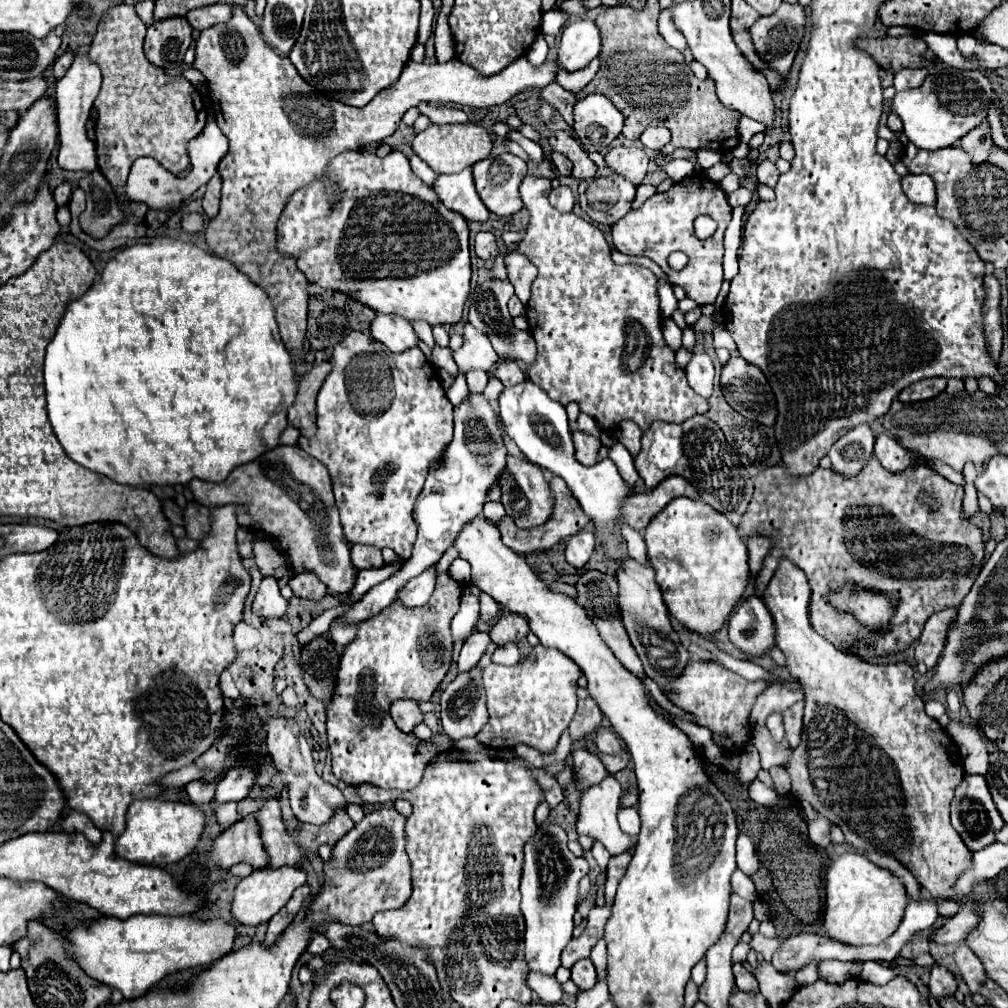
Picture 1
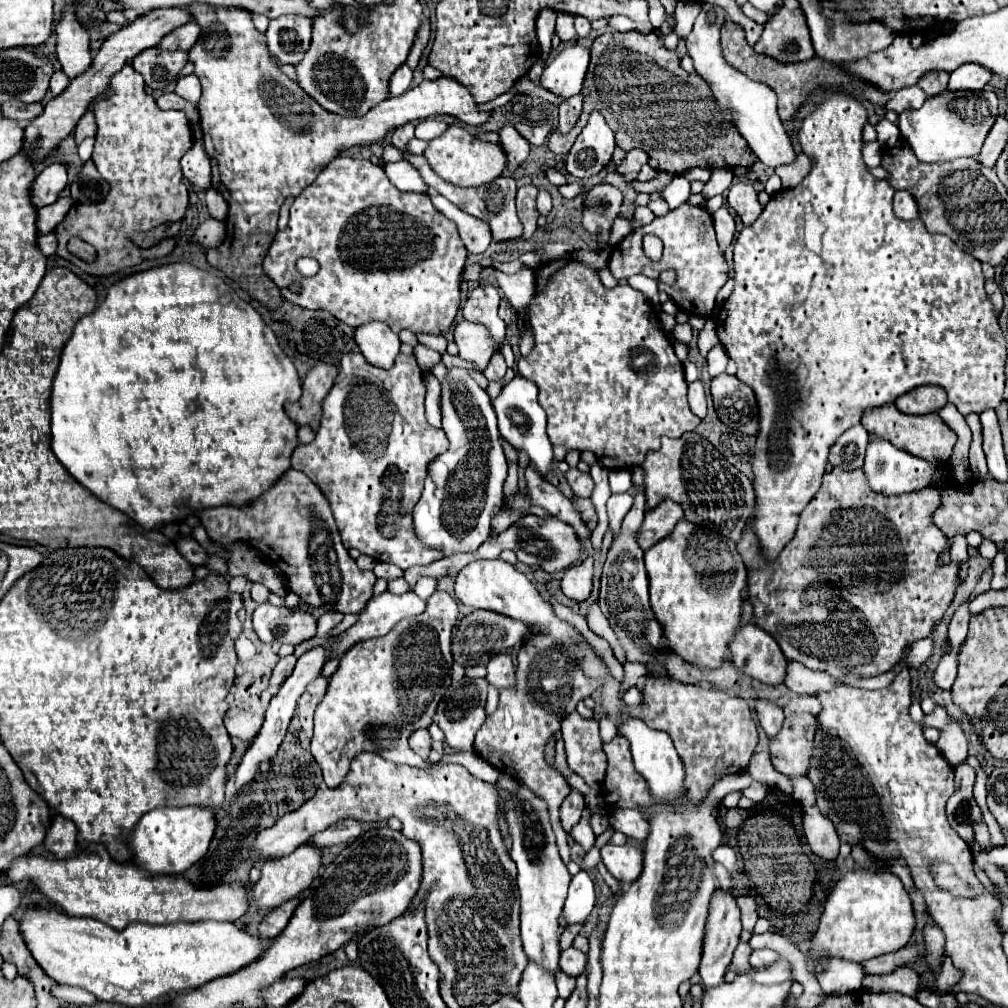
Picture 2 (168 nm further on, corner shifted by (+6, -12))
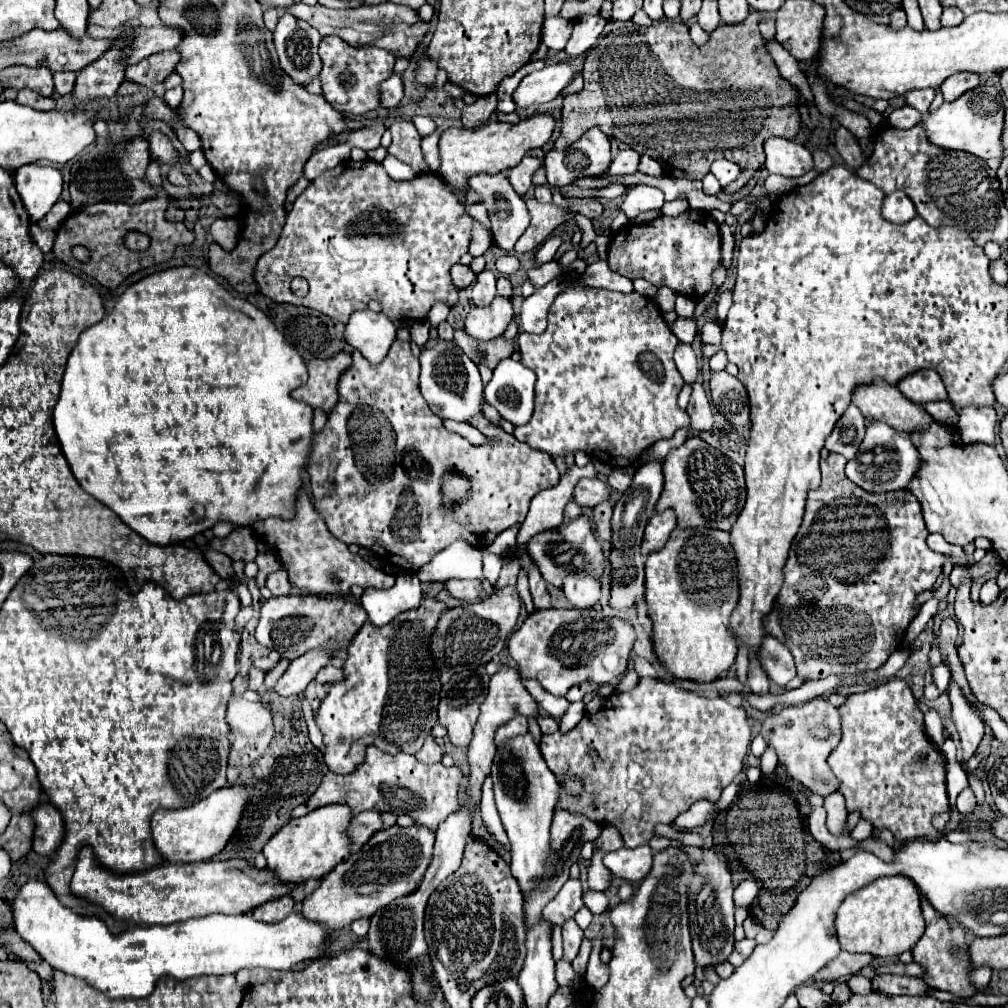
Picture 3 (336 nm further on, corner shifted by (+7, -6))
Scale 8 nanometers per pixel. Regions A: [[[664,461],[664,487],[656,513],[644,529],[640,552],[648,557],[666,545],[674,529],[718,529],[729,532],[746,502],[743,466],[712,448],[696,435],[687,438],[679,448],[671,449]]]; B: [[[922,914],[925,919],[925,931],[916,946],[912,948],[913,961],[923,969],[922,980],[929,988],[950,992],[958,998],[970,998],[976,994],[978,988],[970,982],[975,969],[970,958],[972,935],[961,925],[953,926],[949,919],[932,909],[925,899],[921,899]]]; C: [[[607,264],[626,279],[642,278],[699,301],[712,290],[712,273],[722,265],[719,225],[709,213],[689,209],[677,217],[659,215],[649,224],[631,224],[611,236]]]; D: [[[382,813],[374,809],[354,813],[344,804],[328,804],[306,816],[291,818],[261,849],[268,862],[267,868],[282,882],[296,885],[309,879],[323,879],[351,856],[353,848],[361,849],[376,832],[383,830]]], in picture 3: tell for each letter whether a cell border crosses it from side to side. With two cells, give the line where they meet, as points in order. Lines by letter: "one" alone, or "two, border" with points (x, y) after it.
A: two, border (656, 513), (670, 508), (675, 515), (675, 525), (677, 528)
B: one
C: one
D: two, border (356, 813), (347, 828), (352, 848)

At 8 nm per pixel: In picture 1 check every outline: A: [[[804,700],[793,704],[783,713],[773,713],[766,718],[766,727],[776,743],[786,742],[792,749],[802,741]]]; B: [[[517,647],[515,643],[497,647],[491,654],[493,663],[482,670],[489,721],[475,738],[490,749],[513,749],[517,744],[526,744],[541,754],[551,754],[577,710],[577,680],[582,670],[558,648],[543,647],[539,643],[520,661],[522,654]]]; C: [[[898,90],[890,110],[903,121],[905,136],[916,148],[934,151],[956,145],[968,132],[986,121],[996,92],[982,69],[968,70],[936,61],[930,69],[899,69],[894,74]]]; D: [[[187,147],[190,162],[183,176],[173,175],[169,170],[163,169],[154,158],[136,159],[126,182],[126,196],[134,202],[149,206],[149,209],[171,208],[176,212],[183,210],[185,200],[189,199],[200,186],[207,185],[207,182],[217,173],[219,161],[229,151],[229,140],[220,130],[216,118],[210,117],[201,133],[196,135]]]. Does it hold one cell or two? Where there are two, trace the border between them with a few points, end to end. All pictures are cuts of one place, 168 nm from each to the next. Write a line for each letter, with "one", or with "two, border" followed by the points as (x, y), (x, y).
A: two, border (783, 713), (783, 727), (784, 741)
B: two, border (520, 662), (513, 664), (493, 663)
C: two, border (928, 69), (927, 75), (920, 85), (898, 91)
D: one

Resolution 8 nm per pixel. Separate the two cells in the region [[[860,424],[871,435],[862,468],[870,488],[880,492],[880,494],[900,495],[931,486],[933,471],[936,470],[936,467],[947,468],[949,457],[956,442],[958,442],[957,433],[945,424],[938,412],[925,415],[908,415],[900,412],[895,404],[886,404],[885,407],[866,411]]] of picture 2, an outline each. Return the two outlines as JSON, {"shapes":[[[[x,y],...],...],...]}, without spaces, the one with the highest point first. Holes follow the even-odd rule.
{"shapes":[[[[886,404],[882,408],[873,408],[865,412],[862,424],[872,437],[887,440],[894,448],[909,452],[912,456],[926,460],[934,467],[947,468],[949,457],[958,442],[957,433],[949,428],[938,412],[925,415],[908,415],[900,412],[895,404]]],[[[870,437],[870,442],[866,449],[866,456],[862,466],[867,477],[870,488],[880,494],[900,495],[915,492],[931,486],[931,475],[936,467],[918,456],[912,456],[909,452],[894,448],[893,444],[887,440],[877,437]]]]}

